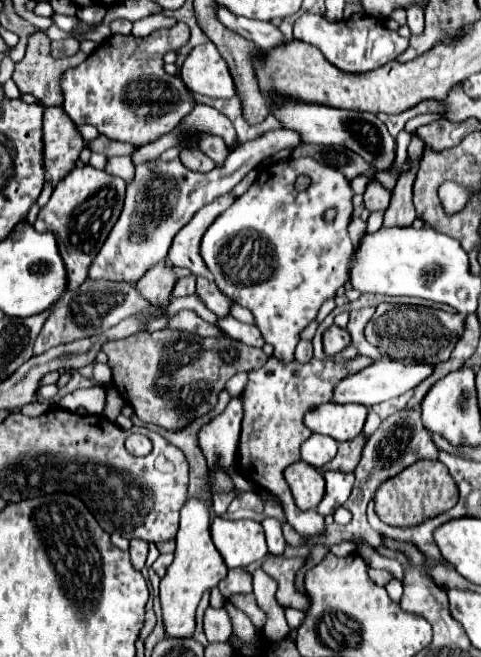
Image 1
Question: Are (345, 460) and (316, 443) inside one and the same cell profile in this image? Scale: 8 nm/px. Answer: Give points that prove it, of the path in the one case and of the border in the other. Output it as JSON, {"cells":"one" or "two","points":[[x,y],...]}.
{"cells":"two","points":[[320,470],[325,464],[328,464],[335,458],[340,443]]}

